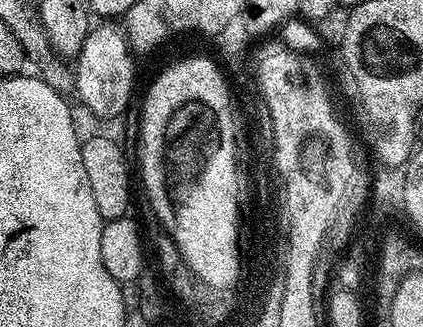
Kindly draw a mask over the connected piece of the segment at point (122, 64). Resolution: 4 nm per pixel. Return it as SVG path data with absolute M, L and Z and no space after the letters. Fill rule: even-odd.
M110 21L101 23L104 24L91 28L80 53L76 56L74 91L94 116L100 119L114 119L127 109L132 97L136 77L133 59L135 56L121 26L116 27L110 24L113 23Z

